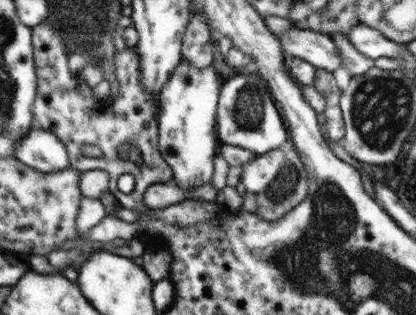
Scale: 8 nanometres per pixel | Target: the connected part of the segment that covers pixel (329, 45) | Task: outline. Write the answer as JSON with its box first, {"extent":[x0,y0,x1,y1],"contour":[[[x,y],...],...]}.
{"extent":[276,29,342,73],"contour":[[[293,29],[276,35],[282,50],[293,57],[303,58],[316,68],[331,73],[342,67],[342,57],[333,39],[327,34],[312,30]]]}

